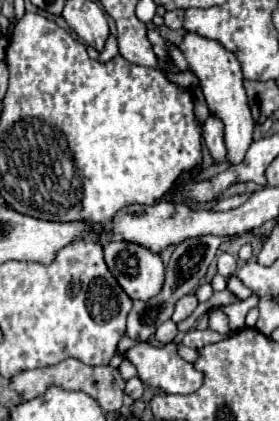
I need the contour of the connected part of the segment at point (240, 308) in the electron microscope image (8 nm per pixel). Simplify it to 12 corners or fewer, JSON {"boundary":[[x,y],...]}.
{"boundary":[[258,296],[222,306],[230,328],[244,328],[244,316],[260,302]]}

